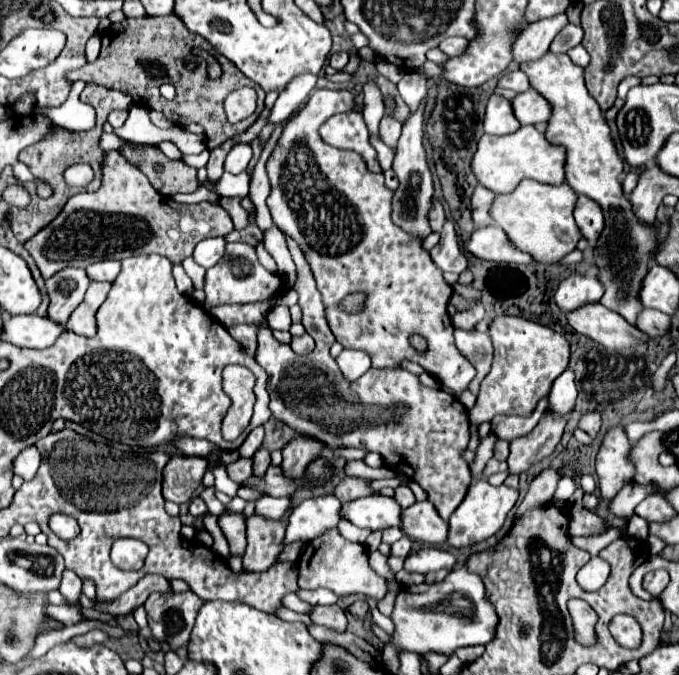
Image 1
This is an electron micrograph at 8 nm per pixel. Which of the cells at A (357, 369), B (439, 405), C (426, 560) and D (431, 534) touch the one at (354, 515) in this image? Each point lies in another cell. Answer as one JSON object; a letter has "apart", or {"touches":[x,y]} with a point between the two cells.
{"A":"apart","B":"apart","C":"apart","D":{"touches":[399,517]}}

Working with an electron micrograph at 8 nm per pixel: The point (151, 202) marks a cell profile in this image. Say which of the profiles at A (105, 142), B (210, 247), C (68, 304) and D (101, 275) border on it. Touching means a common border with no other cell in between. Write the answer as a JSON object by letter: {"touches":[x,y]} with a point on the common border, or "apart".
{"A":{"touches":[111,149]},"B":{"touches":[203,239]},"C":{"touches":[63,269]},"D":{"touches":[102,260]}}

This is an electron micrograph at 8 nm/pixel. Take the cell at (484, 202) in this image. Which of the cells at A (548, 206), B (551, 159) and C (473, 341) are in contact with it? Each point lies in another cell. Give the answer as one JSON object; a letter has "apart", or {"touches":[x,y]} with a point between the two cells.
{"A":{"touches":[489,209]},"B":{"touches":[487,188]},"C":"apart"}

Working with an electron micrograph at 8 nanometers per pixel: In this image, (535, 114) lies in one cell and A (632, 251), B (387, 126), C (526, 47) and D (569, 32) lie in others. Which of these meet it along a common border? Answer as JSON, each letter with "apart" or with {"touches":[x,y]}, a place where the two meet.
{"A":{"touches":[544,99]},"B":"apart","C":"apart","D":"apart"}

